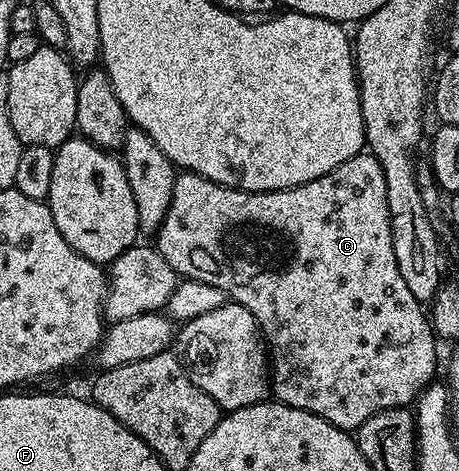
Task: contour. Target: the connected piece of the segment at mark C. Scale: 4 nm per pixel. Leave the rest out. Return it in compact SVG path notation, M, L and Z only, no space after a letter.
M362 153L351 157L343 165L339 165L331 173L327 173L323 177L319 177L315 181L305 183L302 187L292 187L286 191L241 191L238 187L221 187L218 183L212 183L209 179L204 179L202 175L192 173L178 174L175 181L175 189L171 199L171 209L167 211L167 217L161 223L161 227L155 232L155 246L159 254L165 258L167 265L171 265L171 269L175 269L178 276L185 279L198 279L207 285L215 285L215 289L219 289L222 296L228 297L232 302L245 306L251 314L257 319L257 324L260 327L260 332L267 344L268 362L271 364L271 395L276 402L285 403L288 407L294 407L299 411L309 411L312 415L317 415L323 418L326 422L338 428L340 431L350 433L356 432L358 427L363 425L363 421L367 421L371 417L375 417L380 411L390 411L396 407L409 407L422 391L434 382L437 371L437 346L438 340L433 334L433 328L430 320L427 318L426 308L415 297L411 297L411 289L407 289L407 284L403 282L403 276L399 274L399 261L395 261L395 245L391 237L391 213L387 207L387 181L383 177L383 169L379 165L379 161L373 155Z

